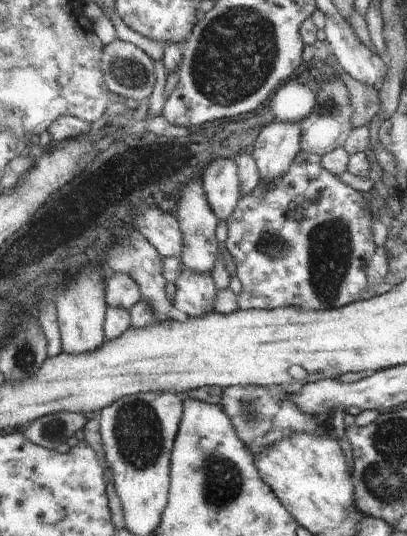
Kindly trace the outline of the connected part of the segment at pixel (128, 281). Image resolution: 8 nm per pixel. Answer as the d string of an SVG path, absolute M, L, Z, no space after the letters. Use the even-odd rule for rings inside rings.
M108 272L106 280L106 301L109 307L131 310L142 301L142 290L139 284L123 272Z

